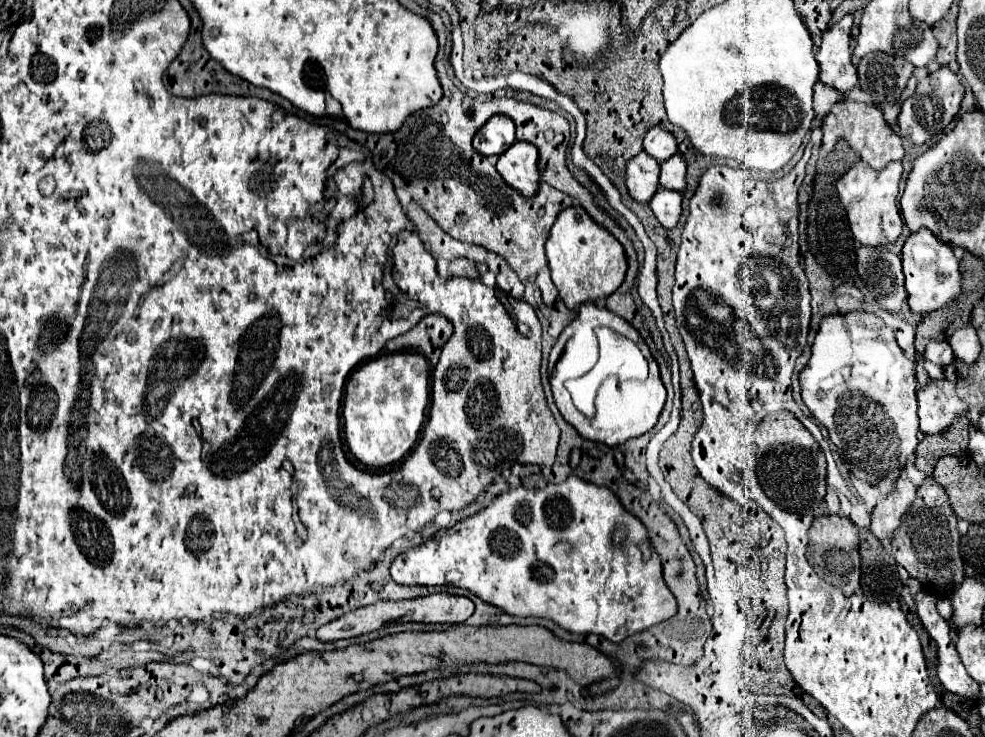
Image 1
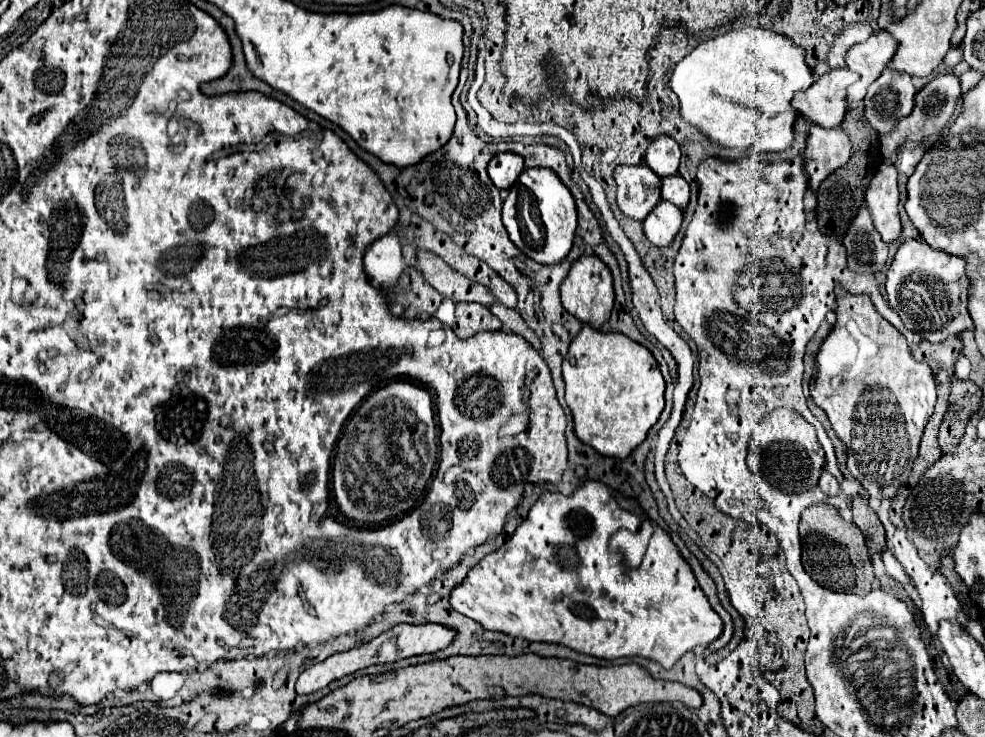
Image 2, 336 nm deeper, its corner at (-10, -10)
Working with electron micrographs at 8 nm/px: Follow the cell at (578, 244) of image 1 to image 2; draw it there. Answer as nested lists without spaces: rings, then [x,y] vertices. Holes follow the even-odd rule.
[[[581,255],[571,265],[569,275],[561,283],[561,301],[563,301],[563,307],[573,317],[599,329],[609,319],[611,309],[613,309],[613,301],[615,301],[613,277],[611,277],[611,271],[607,269],[607,265],[603,261],[599,261],[599,257],[595,257],[595,255]]]

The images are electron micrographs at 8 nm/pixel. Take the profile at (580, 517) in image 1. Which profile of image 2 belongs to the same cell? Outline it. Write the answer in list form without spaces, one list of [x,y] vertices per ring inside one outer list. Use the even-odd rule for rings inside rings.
[[[599,481],[583,483],[569,497],[561,493],[543,493],[531,507],[527,519],[515,529],[513,537],[497,551],[485,555],[469,569],[467,577],[451,589],[451,607],[479,621],[485,629],[501,631],[511,637],[561,643],[579,653],[609,661],[639,655],[671,669],[683,653],[715,641],[723,631],[723,621],[711,609],[689,563],[661,527],[655,525],[655,533],[639,569],[623,569],[615,563],[615,557],[607,551],[609,537],[619,527],[637,531],[639,523],[641,519],[621,509],[613,491]]]

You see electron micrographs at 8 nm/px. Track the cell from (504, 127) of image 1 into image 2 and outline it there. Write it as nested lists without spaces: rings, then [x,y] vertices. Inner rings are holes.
[[[497,153],[489,161],[489,177],[499,189],[509,189],[523,169],[525,161],[517,153]]]

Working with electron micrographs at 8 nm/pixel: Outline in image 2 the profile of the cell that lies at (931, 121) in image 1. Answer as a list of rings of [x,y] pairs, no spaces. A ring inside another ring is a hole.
[[[945,73],[945,75],[937,75],[935,79],[931,79],[915,97],[915,109],[911,111],[911,117],[905,117],[903,121],[899,121],[899,125],[895,125],[895,129],[891,133],[885,133],[881,137],[881,151],[883,157],[887,161],[895,161],[897,157],[897,149],[901,145],[905,145],[907,141],[911,143],[923,143],[925,139],[929,139],[931,135],[941,135],[941,131],[949,125],[949,121],[953,119],[955,107],[961,99],[961,83],[955,75]]]

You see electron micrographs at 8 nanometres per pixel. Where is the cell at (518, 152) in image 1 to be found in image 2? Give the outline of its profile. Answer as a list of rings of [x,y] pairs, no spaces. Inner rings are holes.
[[[527,167],[503,203],[503,225],[509,239],[531,259],[551,265],[561,261],[571,245],[577,231],[577,209],[569,189],[559,177],[547,167]]]

